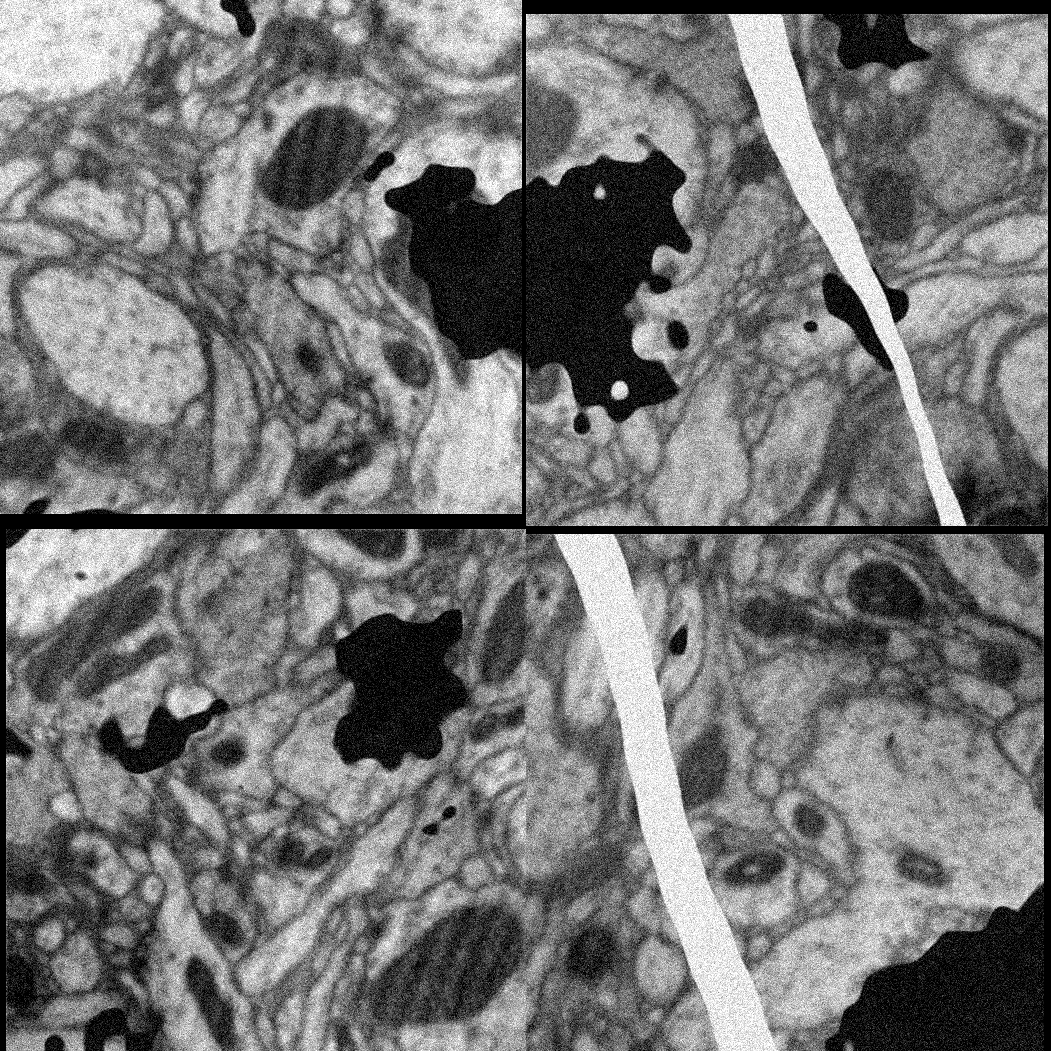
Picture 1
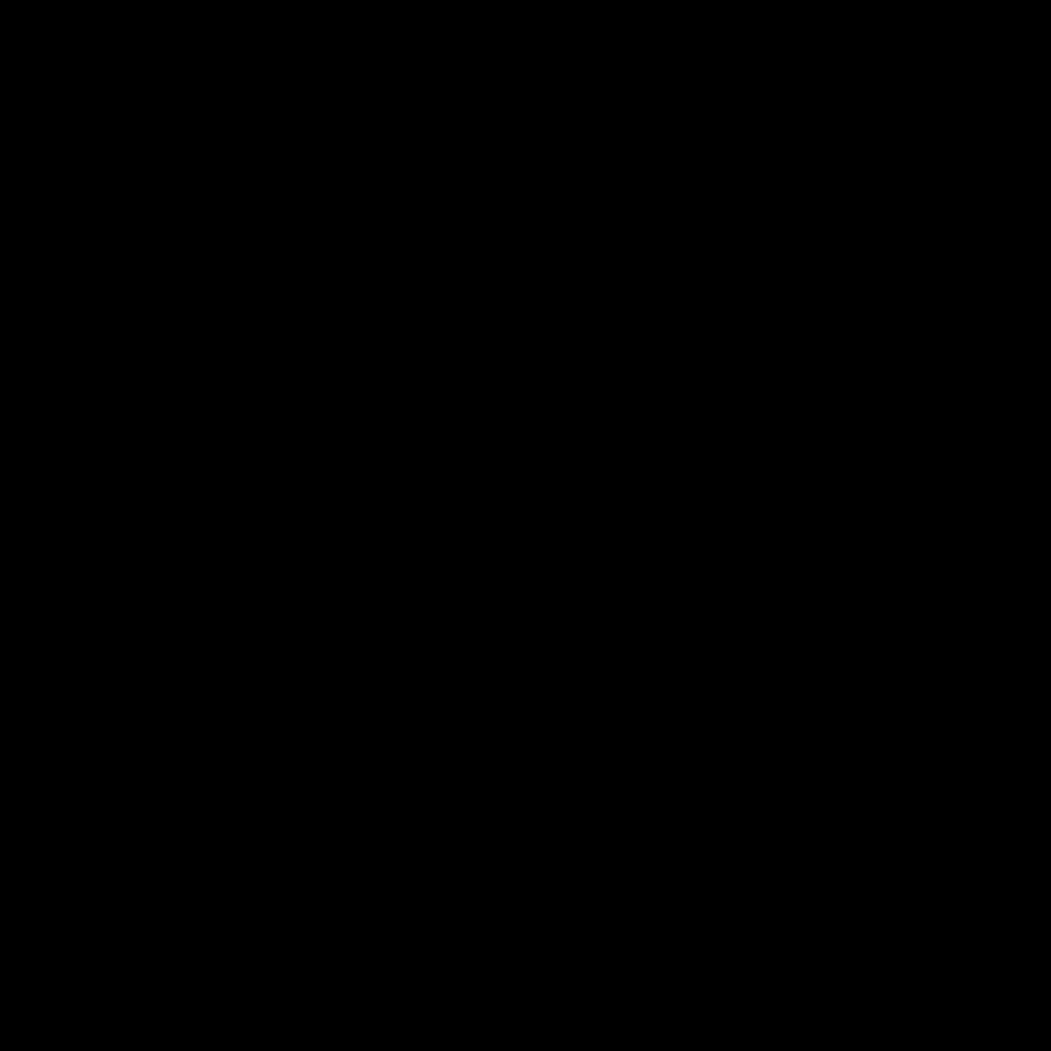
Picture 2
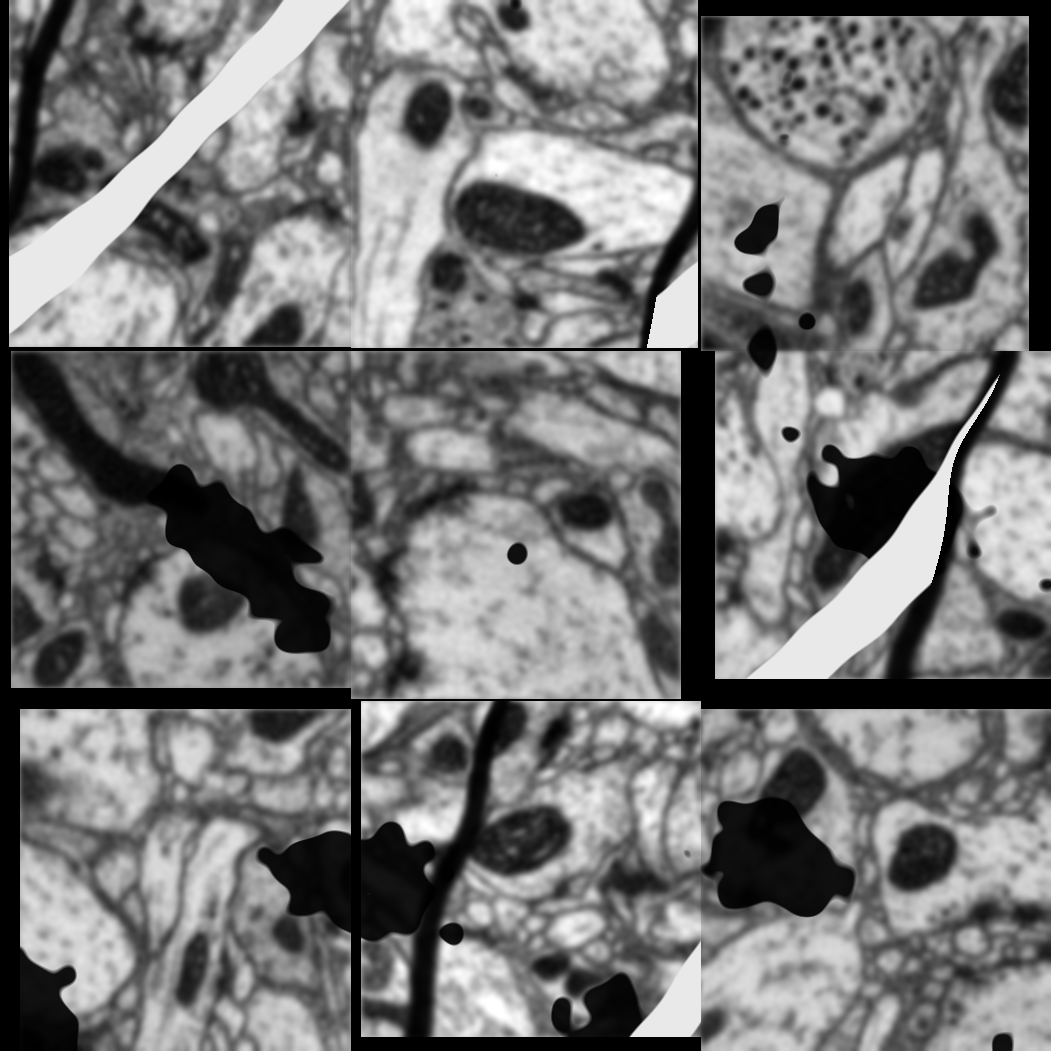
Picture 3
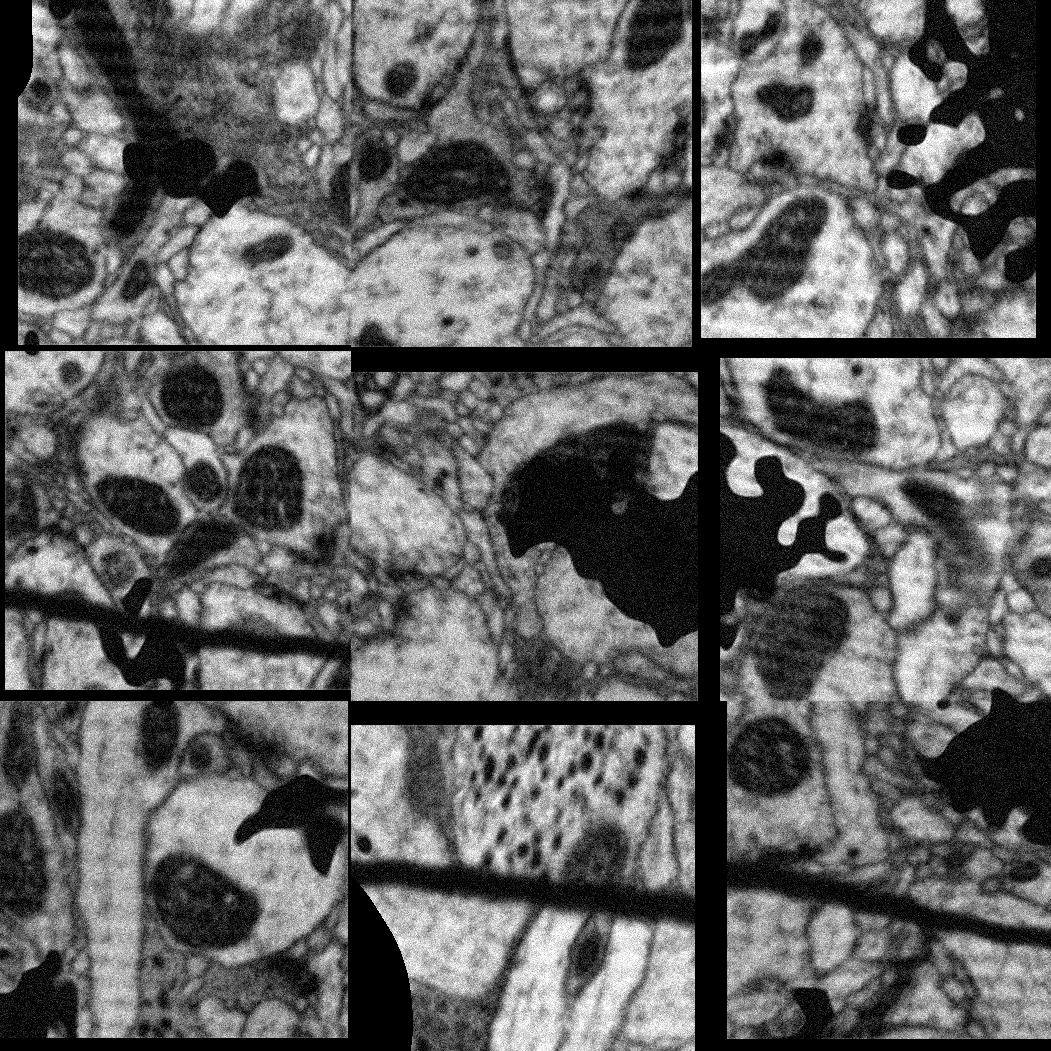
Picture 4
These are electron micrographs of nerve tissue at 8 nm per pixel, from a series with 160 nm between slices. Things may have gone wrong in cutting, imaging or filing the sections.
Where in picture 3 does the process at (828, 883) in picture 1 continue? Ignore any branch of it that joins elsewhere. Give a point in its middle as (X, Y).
(370, 647)

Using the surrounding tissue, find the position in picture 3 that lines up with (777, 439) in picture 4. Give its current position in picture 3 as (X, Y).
(1049, 438)

